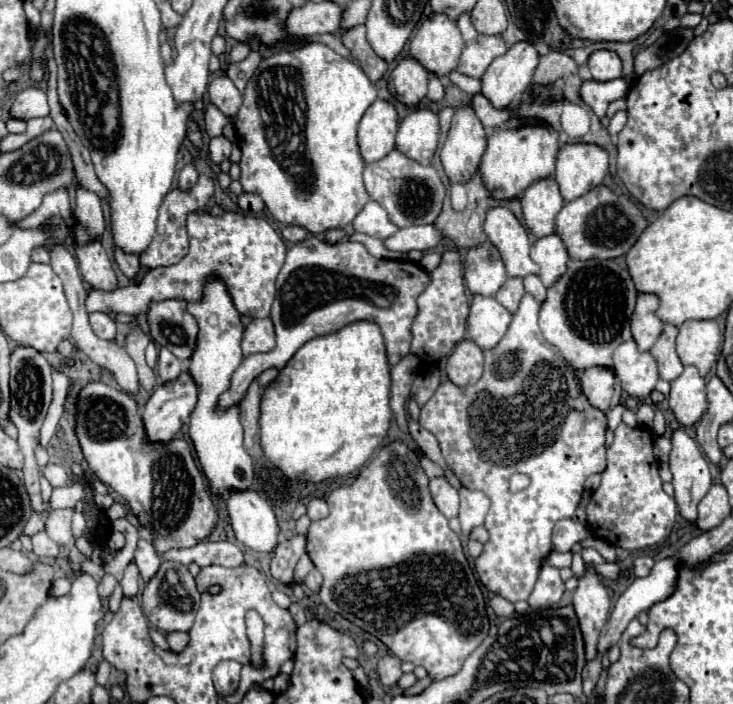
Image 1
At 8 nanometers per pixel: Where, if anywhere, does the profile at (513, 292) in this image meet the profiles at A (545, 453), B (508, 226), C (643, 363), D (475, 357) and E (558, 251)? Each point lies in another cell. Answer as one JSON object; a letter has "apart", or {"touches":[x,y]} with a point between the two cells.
{"A":{"touches":[518,303]},"B":{"touches":[516,276]},"C":"apart","D":"apart","E":"apart"}

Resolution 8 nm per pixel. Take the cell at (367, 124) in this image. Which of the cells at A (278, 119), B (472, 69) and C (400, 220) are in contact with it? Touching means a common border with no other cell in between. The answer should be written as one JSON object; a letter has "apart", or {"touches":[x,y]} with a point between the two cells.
{"A":{"touches":[356,131]},"B":"apart","C":{"touches":[379,159]}}

